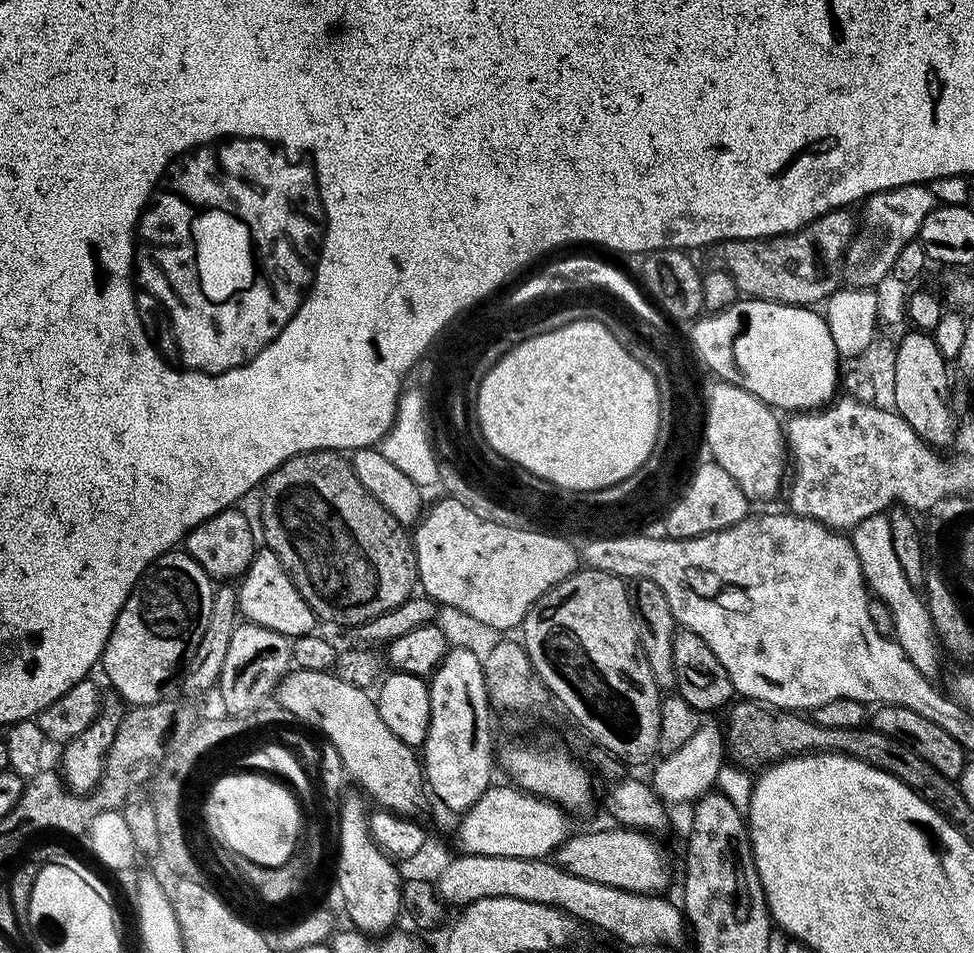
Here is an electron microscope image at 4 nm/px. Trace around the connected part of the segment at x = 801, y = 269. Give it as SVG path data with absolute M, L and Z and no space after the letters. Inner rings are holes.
M836 208L811 220L805 228L786 232L783 236L770 236L762 240L725 240L719 245L719 263L730 274L730 278L734 278L738 290L745 297L772 300L776 304L816 306L816 303L826 301L841 287L844 255L858 227L857 217L850 213L848 208Z

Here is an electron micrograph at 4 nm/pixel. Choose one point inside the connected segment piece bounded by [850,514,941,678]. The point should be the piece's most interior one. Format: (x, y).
(913, 630)

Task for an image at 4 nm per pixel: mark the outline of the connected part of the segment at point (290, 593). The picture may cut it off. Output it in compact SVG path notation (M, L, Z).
M267 550L257 551L248 571L238 584L240 593L239 615L249 624L274 630L278 634L295 638L307 636L317 631L318 617L312 607L302 598L286 570L278 562L274 553Z

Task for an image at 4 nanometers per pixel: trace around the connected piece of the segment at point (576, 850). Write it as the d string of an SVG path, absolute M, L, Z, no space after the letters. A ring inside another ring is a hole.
M612 826L609 832L572 834L556 848L554 862L562 870L590 882L602 882L640 896L664 894L672 880L672 872L656 840L659 839L655 835L623 826Z

